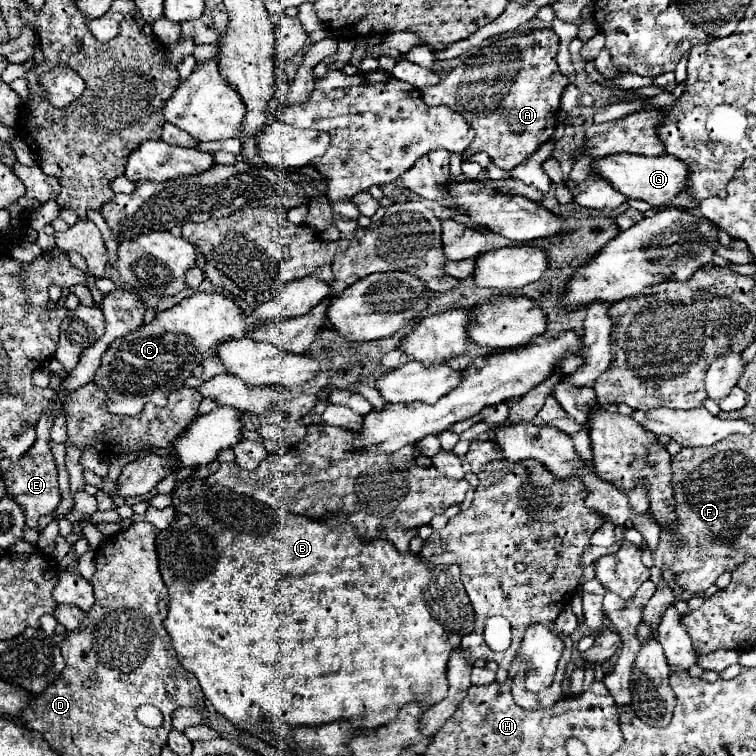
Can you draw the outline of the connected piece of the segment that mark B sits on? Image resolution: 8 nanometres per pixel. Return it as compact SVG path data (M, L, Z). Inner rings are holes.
M186 478L176 482L170 496L176 512L174 520L170 528L166 528L166 534L156 536L156 552L160 556L158 568L168 588L168 616L164 626L172 638L176 658L180 660L182 668L198 678L206 700L228 722L236 724L238 728L260 739L265 739L262 741L276 748L278 752L288 752L284 749L295 749L294 740L287 739L285 735L287 733L282 733L284 735L278 733L277 745L276 733L269 734L264 731L264 722L272 722L276 728L282 726L298 728L298 726L322 726L322 724L346 720L350 724L350 730L358 732L360 728L374 730L384 724L390 724L398 716L398 710L408 702L418 702L430 708L440 700L444 700L448 688L446 666L450 660L450 650L454 650L454 646L458 648L462 636L474 630L474 608L460 582L460 568L456 568L456 564L444 564L444 566L426 564L420 560L418 554L398 552L394 544L390 544L388 540L366 542L356 538L356 530L348 524L330 528L326 522L312 520L308 516L300 516L292 512L282 512L266 504L258 504L256 500L244 494L230 492L220 484L208 484L206 480L200 478Z

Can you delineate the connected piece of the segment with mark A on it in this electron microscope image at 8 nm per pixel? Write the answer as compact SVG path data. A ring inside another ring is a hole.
M554 30L516 34L512 36L512 44L516 44L516 76L512 76L512 84L508 84L508 88L500 88L500 104L496 104L496 108L488 108L488 112L472 112L472 108L464 108L464 104L460 104L462 116L476 130L476 138L464 154L472 156L476 152L486 152L494 164L504 170L512 170L540 144L552 138L560 110L560 96L568 86L568 78L560 74L556 64L558 36Z

